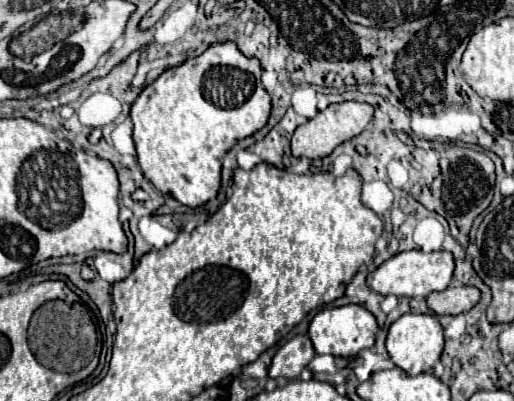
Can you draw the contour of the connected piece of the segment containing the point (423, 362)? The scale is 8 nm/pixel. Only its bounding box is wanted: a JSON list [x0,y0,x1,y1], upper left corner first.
[386,313,444,375]

